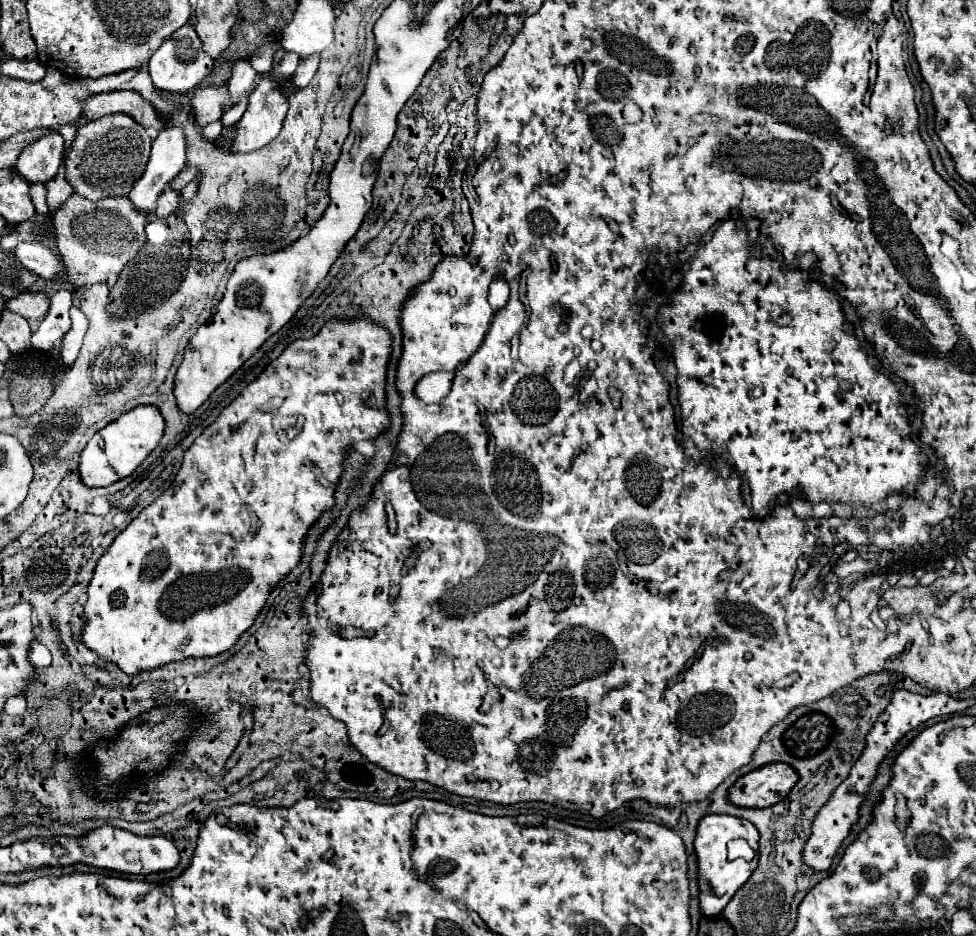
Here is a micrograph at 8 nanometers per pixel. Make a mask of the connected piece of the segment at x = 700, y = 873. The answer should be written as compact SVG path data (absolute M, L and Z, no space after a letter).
M707 815L697 825L695 835L695 855L697 855L697 881L699 881L699 909L703 917L719 917L723 907L731 901L735 891L745 885L745 881L755 871L755 861L729 861L725 855L725 847L733 839L745 839L753 849L759 845L759 831L745 819L733 815Z

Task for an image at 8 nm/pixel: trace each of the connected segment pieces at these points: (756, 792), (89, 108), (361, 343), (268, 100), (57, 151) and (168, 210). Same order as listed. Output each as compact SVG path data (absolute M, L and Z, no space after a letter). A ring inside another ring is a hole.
M769 763L739 777L729 789L729 801L737 807L771 807L789 795L797 779L785 763Z
M111 91L91 95L81 109L81 115L87 121L95 121L109 113L127 113L151 133L151 139L155 139L157 133L163 129L163 121L157 117L157 111L135 91Z
M331 317L323 329L319 329L317 335L309 339L297 339L287 349L267 365L267 369L245 387L245 391L227 405L215 423L211 423L185 451L181 469L175 477L171 487L149 507L145 507L125 531L117 535L117 539L111 543L107 553L99 559L93 579L87 587L87 601L83 603L83 631L81 631L81 643L99 655L99 659L115 663L123 673L129 677L137 677L139 673L147 673L153 669L159 669L171 661L183 661L187 657L213 657L227 649L231 649L239 637L253 625L259 611L263 609L269 593L277 587L279 581L283 581L299 563L303 555L303 545L307 539L307 533L311 525L325 513L335 507L335 489L339 485L339 475L343 473L343 457L351 445L357 441L373 441L381 433L385 433L391 425L387 407L385 407L385 381L387 381L387 365L391 359L391 333L383 329L383 325L377 325L377 321L371 321L371 317ZM275 413L287 413L287 415L303 415L305 422L303 428L287 444L279 443L271 419Z
M263 79L249 97L249 107L237 123L233 153L249 153L265 147L281 131L289 101L279 93L277 83Z
M47 133L21 151L17 171L29 183L47 183L55 177L63 161L63 151L63 137L59 133Z
M167 187L167 189L163 189L163 193L159 195L155 215L157 215L157 217L169 217L169 215L175 213L175 211L177 211L177 193Z

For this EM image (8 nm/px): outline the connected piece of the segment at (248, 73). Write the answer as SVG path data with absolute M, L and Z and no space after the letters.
M247 59L237 61L237 69L233 71L231 79L229 79L229 93L233 95L233 103L239 103L241 95L251 87L253 79L255 79L255 69L249 65Z

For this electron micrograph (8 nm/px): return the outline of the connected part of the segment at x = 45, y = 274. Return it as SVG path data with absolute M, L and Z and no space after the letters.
M23 241L11 251L27 269L35 271L43 279L53 279L59 275L63 269L63 263L59 263L53 253L43 245L43 243L33 243L33 241Z

